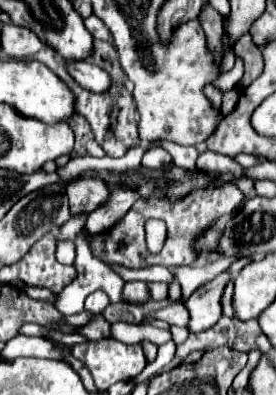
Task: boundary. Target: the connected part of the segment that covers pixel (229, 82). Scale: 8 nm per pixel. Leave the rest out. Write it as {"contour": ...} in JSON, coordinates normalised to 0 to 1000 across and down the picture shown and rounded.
{"contour":[[[855,142],[855,162],[848,162],[848,172],[841,172],[833,182],[797,187],[768,213],[775,213],[775,218],[790,218],[804,233],[819,233],[819,228],[848,223],[848,218],[870,208],[877,187],[884,187],[884,152]]]}

